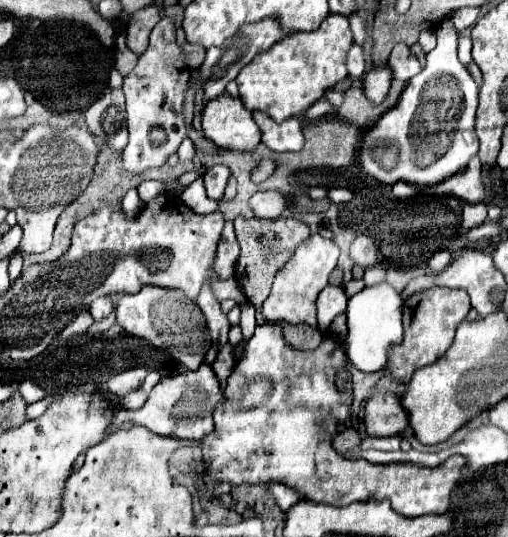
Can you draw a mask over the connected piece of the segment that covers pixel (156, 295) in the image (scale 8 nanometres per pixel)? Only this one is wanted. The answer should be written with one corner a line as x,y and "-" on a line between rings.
146,285
138,293
126,293
120,297
116,321
126,333
142,337
158,349
166,349
174,359
178,359
188,369
198,369
204,361
206,351
210,349
210,335
206,329
204,315
196,303
182,295
182,291

